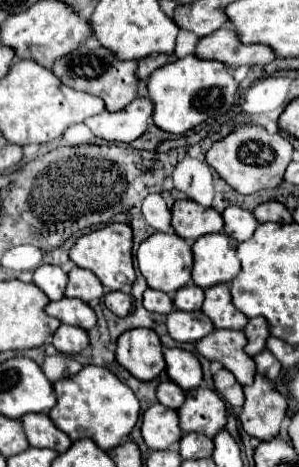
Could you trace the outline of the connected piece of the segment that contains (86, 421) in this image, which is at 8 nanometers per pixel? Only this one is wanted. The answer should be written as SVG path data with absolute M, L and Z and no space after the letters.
M88 365L78 375L56 381L54 391L56 391L58 403L56 407L50 409L48 415L54 421L54 425L62 429L72 441L88 437L100 449L110 451L122 445L130 437L138 421L138 413L140 413L138 397L132 393L130 387L126 387L114 373L110 373L104 367Z

